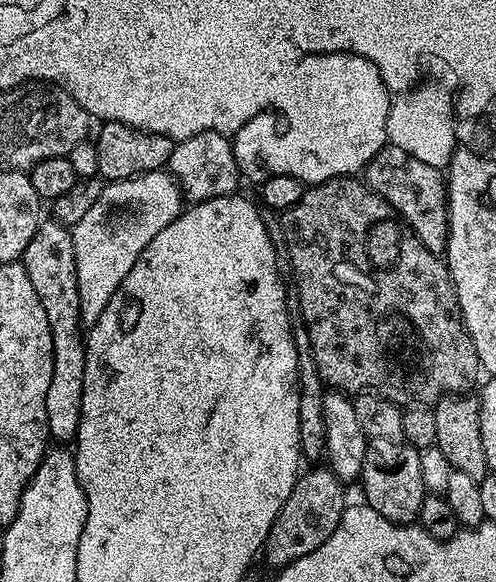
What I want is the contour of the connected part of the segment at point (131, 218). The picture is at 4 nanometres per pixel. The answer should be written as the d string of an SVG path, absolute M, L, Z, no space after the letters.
M163 169L134 175L132 179L116 179L104 186L97 201L93 201L93 209L89 209L89 213L85 213L85 217L81 217L81 221L77 221L77 225L70 228L77 265L79 315L84 324L95 324L101 313L105 313L105 305L109 305L113 293L117 293L121 281L127 276L129 269L133 269L137 257L141 257L149 241L153 241L153 237L157 237L157 233L161 233L161 229L165 229L165 225L172 223L184 210L183 188L179 186L174 175Z

